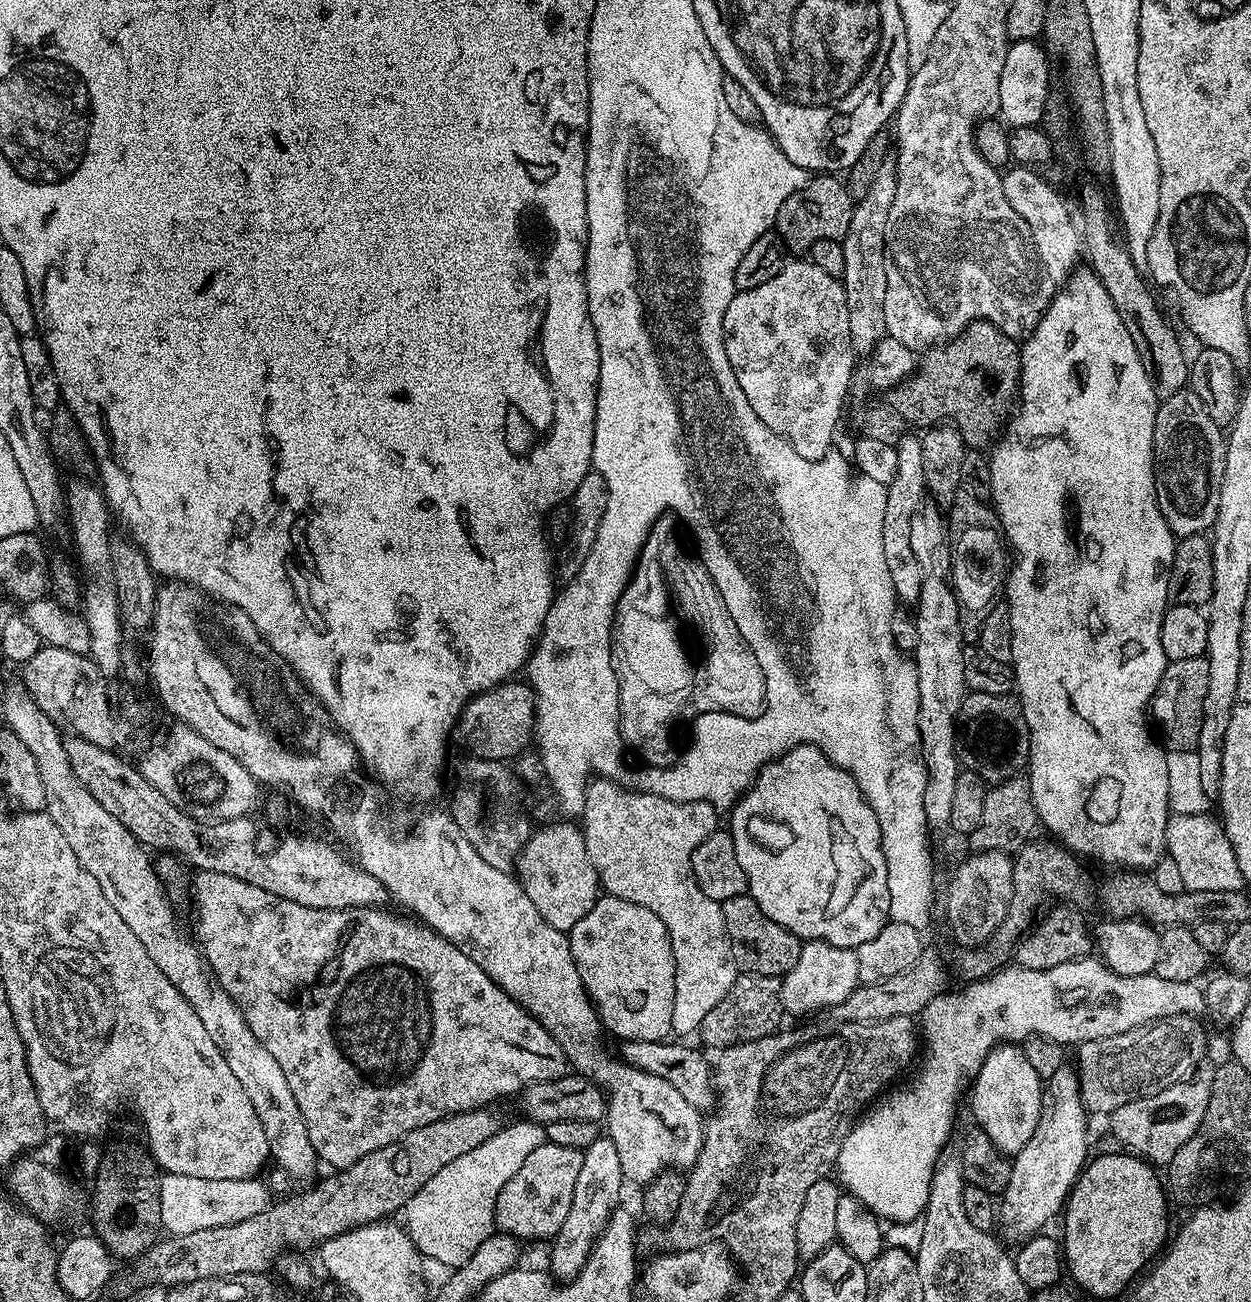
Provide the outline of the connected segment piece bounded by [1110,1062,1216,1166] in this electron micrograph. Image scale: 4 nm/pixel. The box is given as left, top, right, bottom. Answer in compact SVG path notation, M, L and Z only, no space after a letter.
M1201 1064L1189 1079L1174 1086L1166 1086L1166 1090L1158 1090L1158 1094L1131 1100L1126 1102L1126 1106L1118 1106L1118 1110L1110 1114L1110 1120L1112 1136L1121 1144L1119 1147L1153 1166L1170 1163L1174 1154L1178 1154L1178 1150L1182 1150L1182 1146L1194 1138L1198 1126L1202 1126L1206 1106L1210 1106L1210 1090L1216 1073L1216 1068L1210 1064Z

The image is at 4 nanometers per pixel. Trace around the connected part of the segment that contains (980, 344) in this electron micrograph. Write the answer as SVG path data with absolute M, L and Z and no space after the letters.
M983 318L973 320L955 340L927 349L919 357L916 371L896 387L887 389L886 404L901 416L905 425L912 427L913 424L920 428L916 430L927 430L951 422L956 431L962 434L969 449L987 449L1001 435L1018 404L1020 350L1021 345L1013 337L998 330L993 321Z

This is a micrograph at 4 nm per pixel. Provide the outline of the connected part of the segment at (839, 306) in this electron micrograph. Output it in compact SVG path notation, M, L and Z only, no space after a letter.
M792 259L785 263L781 272L770 278L770 282L754 286L754 290L737 291L730 306L726 306L724 345L738 386L742 386L742 394L746 394L746 402L750 402L754 414L758 414L774 434L790 442L802 458L821 460L833 451L832 439L844 412L844 399L852 384L858 353L850 338L850 311L841 277L826 274L826 270L812 263L811 259Z

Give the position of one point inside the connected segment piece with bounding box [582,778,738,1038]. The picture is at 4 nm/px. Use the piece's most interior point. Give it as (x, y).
(641, 846)

